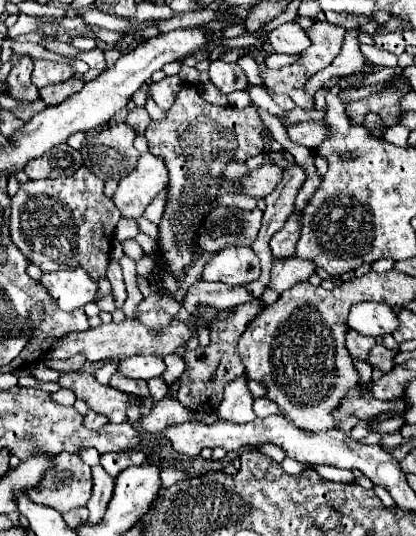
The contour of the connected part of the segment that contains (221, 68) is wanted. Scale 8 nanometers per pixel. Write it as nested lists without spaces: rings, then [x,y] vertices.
[[[212,61],[208,69],[210,81],[222,91],[222,93],[232,93],[236,89],[246,89],[248,79],[240,65],[236,63],[224,63],[224,61]]]

